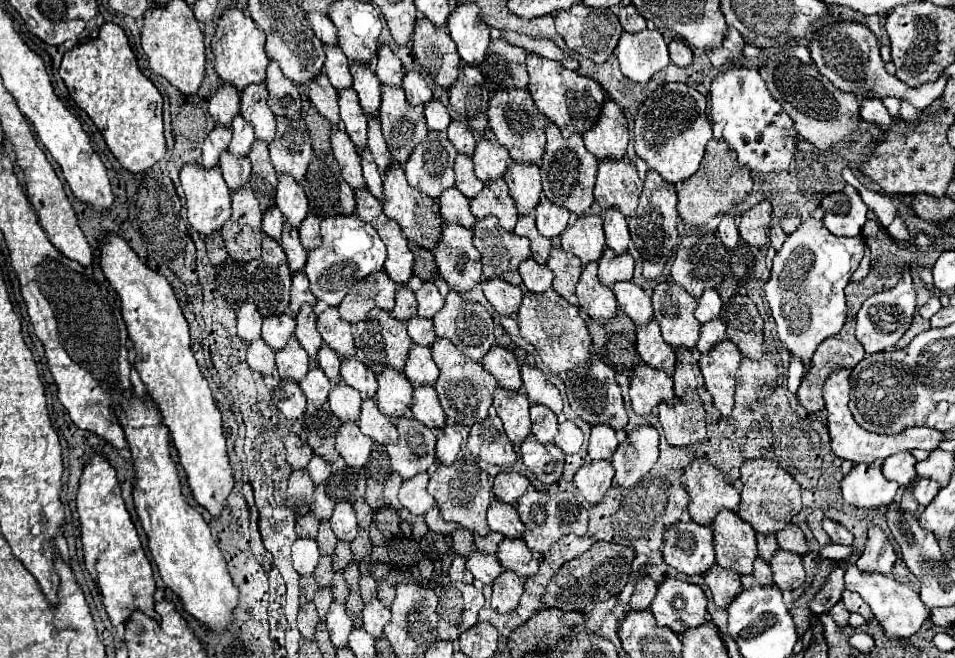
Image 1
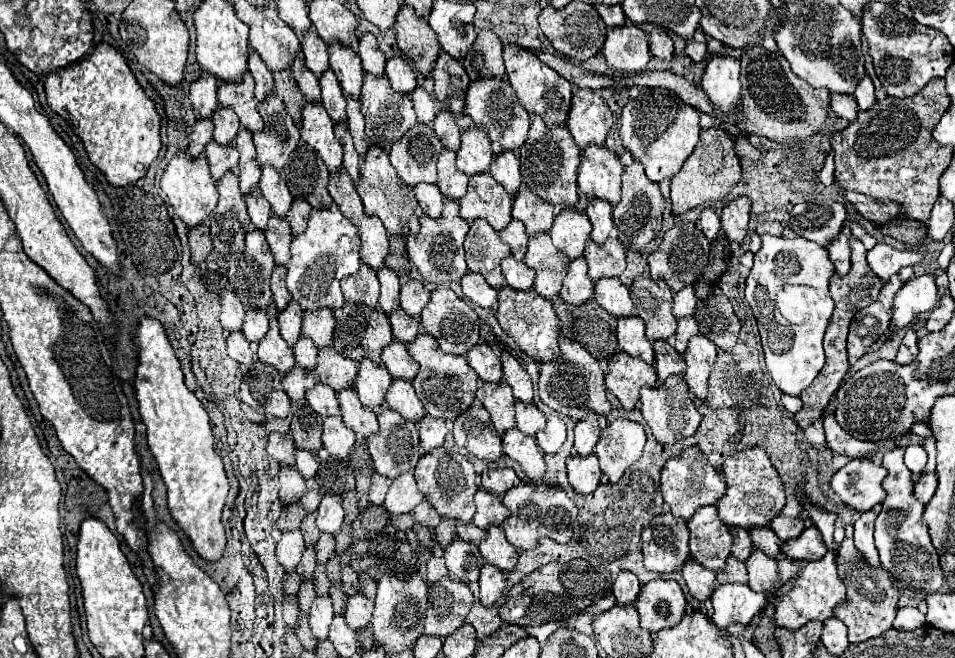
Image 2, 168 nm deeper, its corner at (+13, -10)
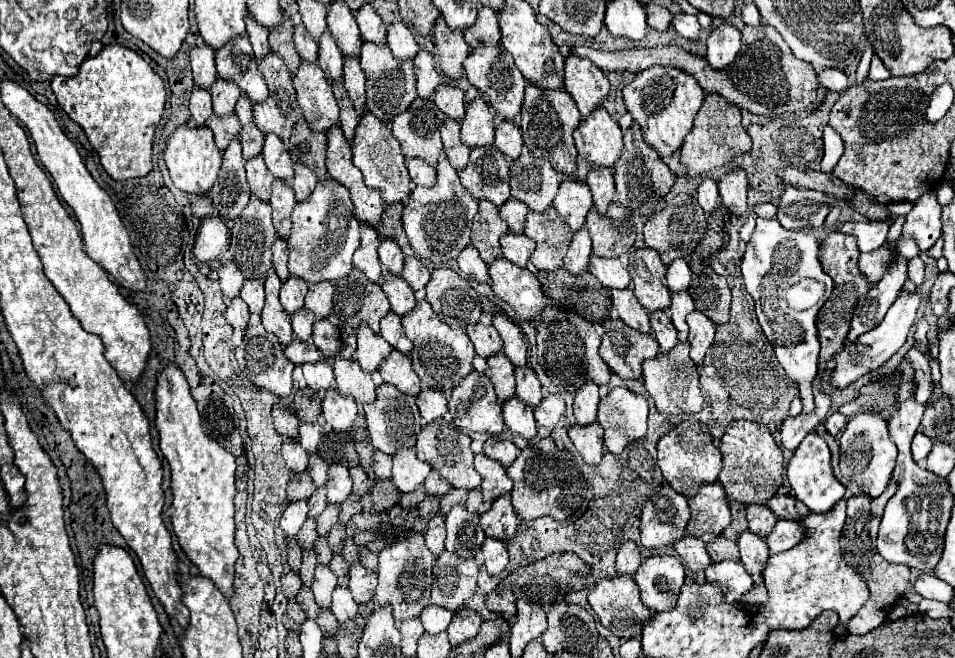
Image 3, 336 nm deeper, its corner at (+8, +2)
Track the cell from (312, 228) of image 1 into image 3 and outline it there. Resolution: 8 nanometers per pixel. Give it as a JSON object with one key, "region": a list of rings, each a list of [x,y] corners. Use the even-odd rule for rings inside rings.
{"region":[[[295,164],[295,178],[293,178],[293,188],[297,194],[297,200],[305,200],[313,188],[317,184],[317,176],[315,172],[311,172],[311,168],[307,168],[307,164]]]}

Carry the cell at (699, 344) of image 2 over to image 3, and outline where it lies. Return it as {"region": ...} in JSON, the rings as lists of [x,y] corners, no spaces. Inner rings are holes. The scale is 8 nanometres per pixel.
{"region":[[[691,312],[687,316],[687,324],[689,324],[689,344],[691,344],[691,360],[695,364],[701,364],[705,358],[707,348],[713,344],[713,336],[715,336],[715,324],[703,316],[703,312]]]}

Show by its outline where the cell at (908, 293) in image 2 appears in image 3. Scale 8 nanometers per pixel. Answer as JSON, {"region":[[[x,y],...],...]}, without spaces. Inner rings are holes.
{"region":[[[901,292],[899,298],[893,302],[893,306],[889,308],[889,312],[885,314],[883,322],[877,328],[873,328],[871,332],[859,336],[859,340],[855,340],[851,344],[845,344],[843,350],[833,356],[833,372],[831,372],[829,384],[833,388],[843,390],[843,388],[851,386],[853,382],[857,382],[863,374],[881,368],[905,344],[907,334],[909,334],[909,330],[911,330],[911,326],[915,322],[921,298],[923,296],[917,294],[917,292]]]}

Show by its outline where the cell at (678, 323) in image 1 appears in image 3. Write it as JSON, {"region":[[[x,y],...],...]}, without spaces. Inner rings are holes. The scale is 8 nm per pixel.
{"region":[[[651,248],[629,252],[629,274],[637,300],[649,310],[665,310],[671,306],[671,292],[665,284],[667,266]]]}

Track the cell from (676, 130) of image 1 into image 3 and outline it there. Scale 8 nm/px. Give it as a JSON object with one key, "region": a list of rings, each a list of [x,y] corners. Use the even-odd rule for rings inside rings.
{"region":[[[651,66],[639,72],[625,88],[623,100],[633,120],[641,126],[643,138],[657,150],[661,158],[671,156],[677,148],[681,148],[687,132],[693,128],[695,114],[703,104],[705,92],[699,82],[675,66]]]}

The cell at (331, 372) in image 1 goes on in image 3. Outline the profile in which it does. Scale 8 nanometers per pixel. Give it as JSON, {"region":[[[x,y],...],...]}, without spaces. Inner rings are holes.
{"region":[[[301,310],[295,312],[295,316],[291,316],[291,326],[293,326],[293,334],[299,340],[309,340],[313,334],[313,322],[315,322],[315,314]]]}

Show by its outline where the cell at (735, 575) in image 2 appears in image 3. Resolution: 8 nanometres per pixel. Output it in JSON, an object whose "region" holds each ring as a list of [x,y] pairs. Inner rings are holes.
{"region":[[[717,536],[713,542],[707,544],[707,552],[711,560],[721,562],[721,560],[739,560],[739,550],[735,542],[729,542],[725,536]]]}

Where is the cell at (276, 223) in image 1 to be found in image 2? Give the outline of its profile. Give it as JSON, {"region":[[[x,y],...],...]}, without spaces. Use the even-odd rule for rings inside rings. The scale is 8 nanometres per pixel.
{"region":[[[252,192],[246,196],[246,204],[248,204],[248,214],[252,220],[252,226],[256,230],[266,230],[266,224],[270,220],[270,204],[266,198],[262,198],[260,192]]]}

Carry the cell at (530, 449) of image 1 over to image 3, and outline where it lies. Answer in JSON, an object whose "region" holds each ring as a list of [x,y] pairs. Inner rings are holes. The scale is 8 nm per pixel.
{"region":[[[511,398],[501,404],[503,406],[503,420],[507,428],[515,434],[521,434],[527,440],[533,440],[537,434],[537,424],[533,418],[533,408],[521,404],[519,398]]]}

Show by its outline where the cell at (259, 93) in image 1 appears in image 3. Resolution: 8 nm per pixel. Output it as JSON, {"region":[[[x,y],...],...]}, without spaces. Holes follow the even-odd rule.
{"region":[[[235,36],[235,40],[229,40],[223,48],[219,48],[215,52],[215,64],[219,76],[233,80],[253,104],[267,98],[267,84],[257,70],[257,60],[247,36]]]}

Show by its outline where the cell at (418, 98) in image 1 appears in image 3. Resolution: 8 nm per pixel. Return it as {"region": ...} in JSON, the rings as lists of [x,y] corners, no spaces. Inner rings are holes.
{"region":[[[401,20],[389,24],[389,28],[387,28],[387,44],[393,50],[393,56],[399,58],[399,60],[415,58],[415,54],[419,52],[419,46],[417,46],[417,42],[413,38],[411,28],[407,24],[403,24]]]}

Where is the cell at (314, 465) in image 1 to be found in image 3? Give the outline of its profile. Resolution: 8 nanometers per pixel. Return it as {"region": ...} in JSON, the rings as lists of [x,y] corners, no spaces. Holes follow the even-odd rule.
{"region":[[[319,420],[299,424],[299,442],[307,452],[317,452],[321,430],[323,430],[323,422],[319,422]]]}

